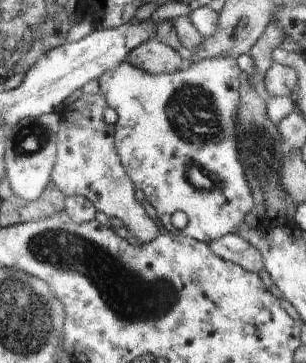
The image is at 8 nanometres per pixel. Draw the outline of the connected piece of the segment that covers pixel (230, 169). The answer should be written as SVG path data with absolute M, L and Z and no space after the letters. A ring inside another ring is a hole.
M224 55L222 57L194 61L184 70L171 74L151 74L130 65L128 62L122 62L122 65L116 71L104 73L100 77L100 81L98 81L100 87L99 93L104 96L107 105L112 107L118 115L118 121L114 125L114 141L122 167L124 167L126 173L134 182L135 189L140 189L144 193L148 203L156 209L156 215L162 221L162 225L174 235L188 236L189 238L209 244L210 241L222 239L226 235L237 234L240 223L244 221L244 217L252 211L255 205L247 179L244 177L244 169L242 169L242 165L238 160L238 147L236 147L235 129L236 122L238 121L236 115L240 111L238 107L240 107L240 80L242 76L244 74L242 69L238 67L238 63L236 63L236 57L226 57ZM176 211L181 211L188 218L187 225L183 229L176 228L172 225L171 218Z

